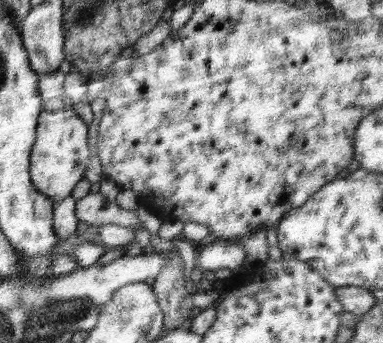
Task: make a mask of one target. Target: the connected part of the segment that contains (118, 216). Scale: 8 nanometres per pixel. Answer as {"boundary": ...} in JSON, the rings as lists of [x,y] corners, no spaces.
{"boundary":[[[95,187],[85,197],[77,200],[75,215],[81,222],[88,225],[101,226],[114,224],[121,226],[133,226],[135,229],[145,229],[137,219],[137,212],[123,209],[116,201],[108,202],[105,194]]]}

